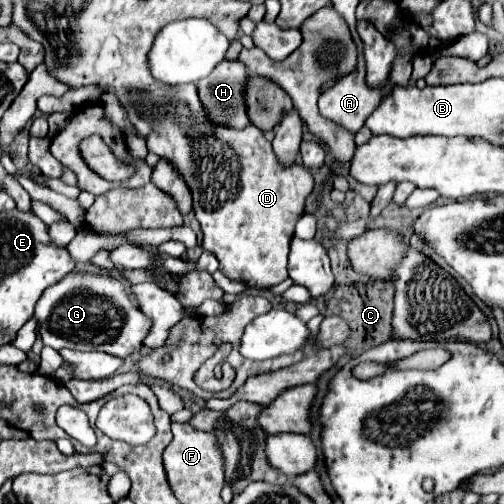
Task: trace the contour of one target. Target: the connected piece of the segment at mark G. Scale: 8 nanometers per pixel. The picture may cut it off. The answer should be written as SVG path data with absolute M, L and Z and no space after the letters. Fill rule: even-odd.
M69 272L57 284L45 290L37 308L35 320L45 346L55 350L99 350L119 358L127 358L141 350L153 322L133 302L131 294L121 286L121 280L101 272Z

